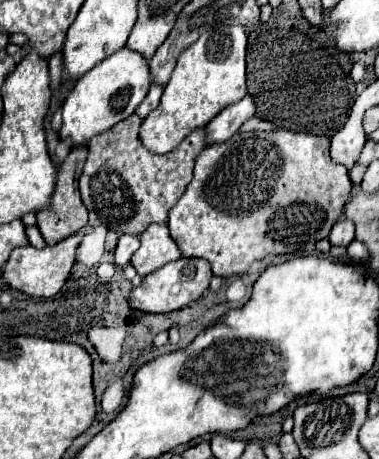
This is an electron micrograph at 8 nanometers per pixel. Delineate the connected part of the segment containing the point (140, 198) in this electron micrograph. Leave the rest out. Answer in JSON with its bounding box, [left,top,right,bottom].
[79,113,207,236]

